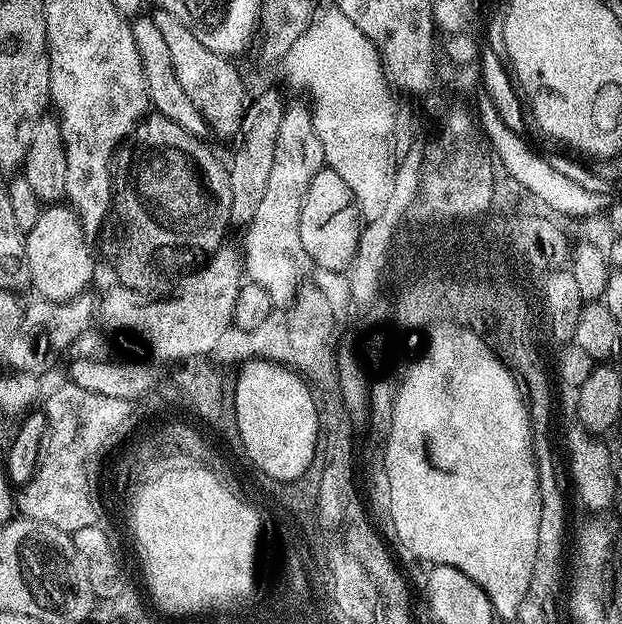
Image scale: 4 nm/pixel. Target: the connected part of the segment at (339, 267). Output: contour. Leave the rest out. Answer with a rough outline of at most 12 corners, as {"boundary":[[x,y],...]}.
{"boundary":[[332,168],[314,174],[300,211],[305,257],[343,273],[362,217]]}

